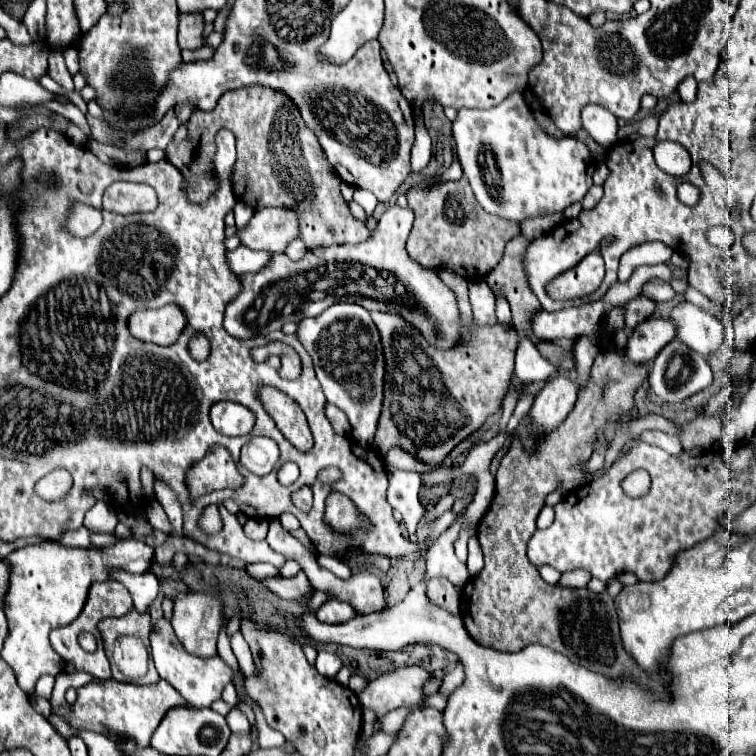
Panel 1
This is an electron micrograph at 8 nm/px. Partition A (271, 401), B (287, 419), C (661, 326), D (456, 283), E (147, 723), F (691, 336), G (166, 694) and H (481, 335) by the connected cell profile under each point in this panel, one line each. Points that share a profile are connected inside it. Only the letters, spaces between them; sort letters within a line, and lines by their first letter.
A B
C
D H
E G
F

